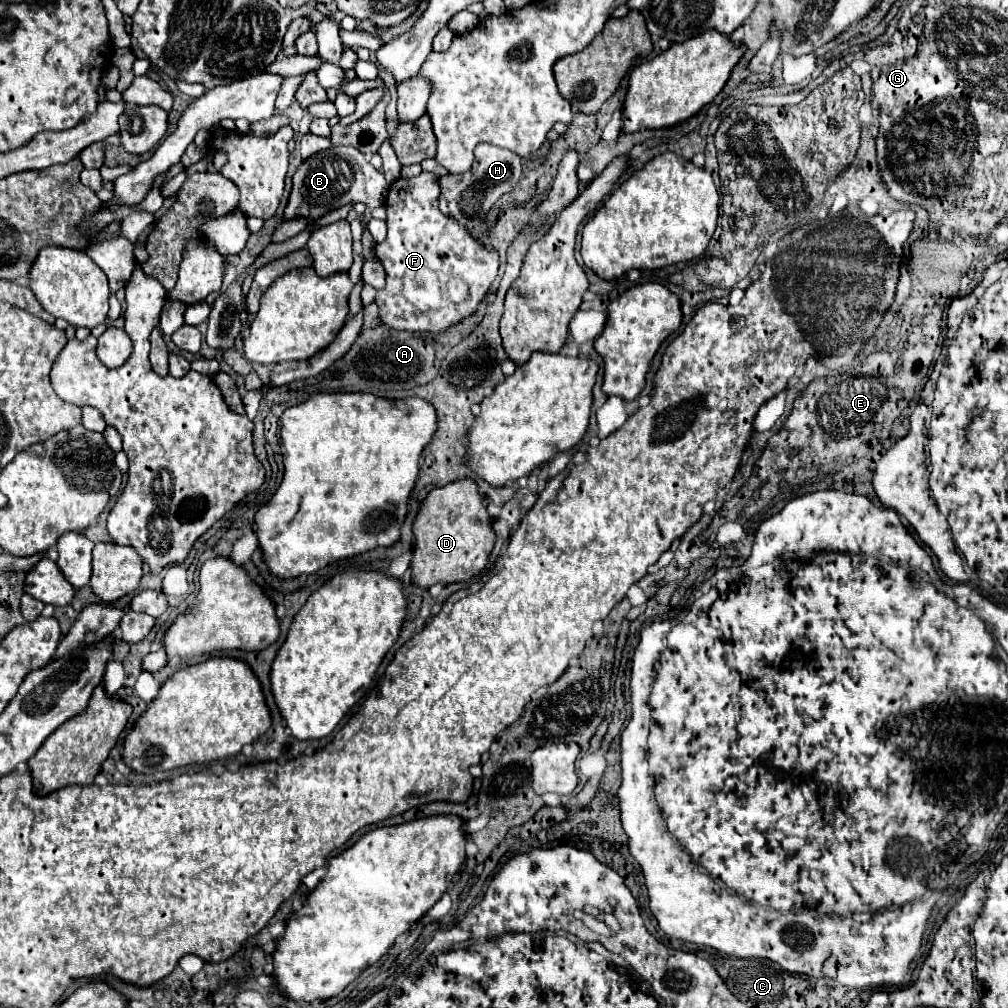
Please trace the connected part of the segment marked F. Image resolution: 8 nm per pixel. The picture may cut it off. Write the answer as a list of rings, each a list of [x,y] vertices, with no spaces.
[[[422,171],[418,177],[412,179],[400,177],[398,181],[394,181],[386,197],[388,235],[374,249],[376,259],[382,263],[386,271],[386,285],[376,293],[376,305],[380,323],[394,331],[428,331],[428,333],[448,331],[450,327],[458,325],[460,321],[476,313],[476,309],[488,295],[498,275],[500,267],[498,253],[488,251],[478,239],[470,235],[470,231],[464,225],[444,215],[438,209],[438,195],[440,185],[436,183],[436,175]]]

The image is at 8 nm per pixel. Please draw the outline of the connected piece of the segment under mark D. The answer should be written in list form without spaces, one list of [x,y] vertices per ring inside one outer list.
[[[458,479],[432,489],[414,519],[412,583],[428,589],[440,581],[460,583],[480,575],[488,565],[496,541],[492,525],[494,519],[486,509],[486,501],[478,491],[476,481]]]

